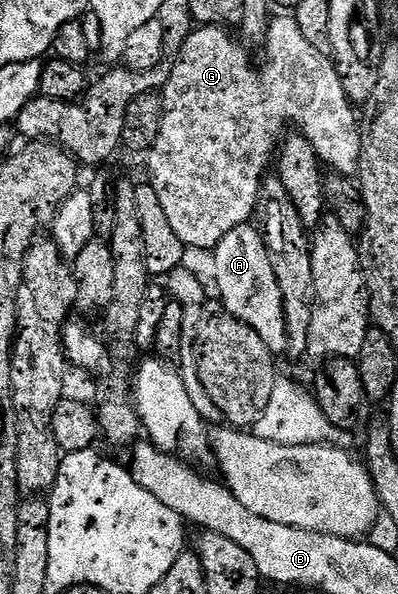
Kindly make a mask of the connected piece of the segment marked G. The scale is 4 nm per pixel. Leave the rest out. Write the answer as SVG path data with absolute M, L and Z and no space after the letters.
M286 16L286 18L271 17L270 31L266 36L264 47L266 63L259 70L250 63L251 51L235 35L234 39L226 30L229 29L223 28L218 24L202 24L191 31L179 54L178 62L175 64L168 84L165 90L161 91L164 116L160 124L160 136L156 136L156 144L148 152L148 159L150 158L150 178L148 178L148 182L149 185L156 188L156 196L160 196L160 204L164 207L164 213L167 214L168 221L172 224L172 229L176 231L176 236L180 236L180 240L186 247L191 246L192 248L211 251L220 244L220 240L224 240L224 236L228 236L228 232L232 232L232 228L247 225L253 219L250 217L253 216L254 210L256 214L260 206L262 183L268 174L266 169L269 166L271 169L272 163L275 161L280 149L280 143L287 133L288 127L286 125L289 122L294 125L291 127L297 128L313 144L318 157L322 159L323 163L343 176L357 175L358 161L362 151L360 118L351 103L350 97L344 92L344 84L340 80L337 68L334 67L333 57L327 51L313 46L300 33L300 24L296 24L293 16Z

